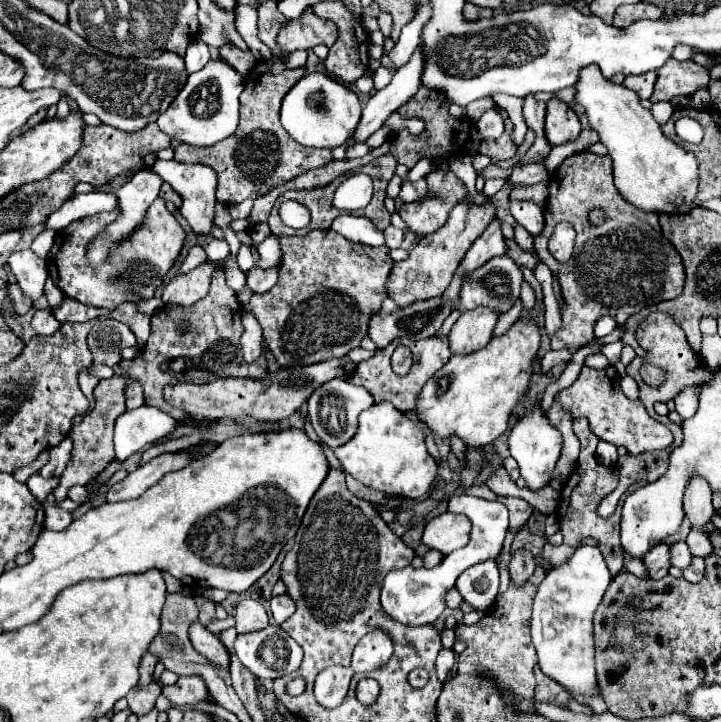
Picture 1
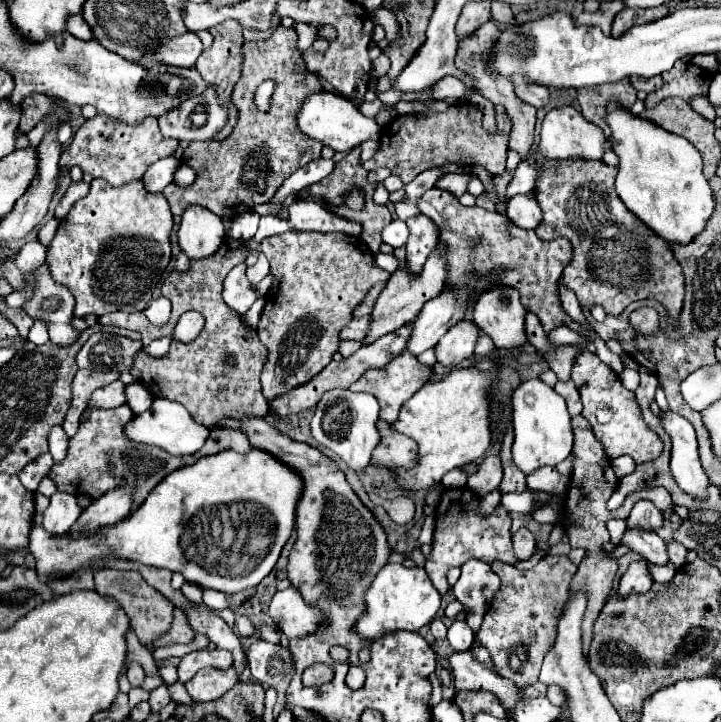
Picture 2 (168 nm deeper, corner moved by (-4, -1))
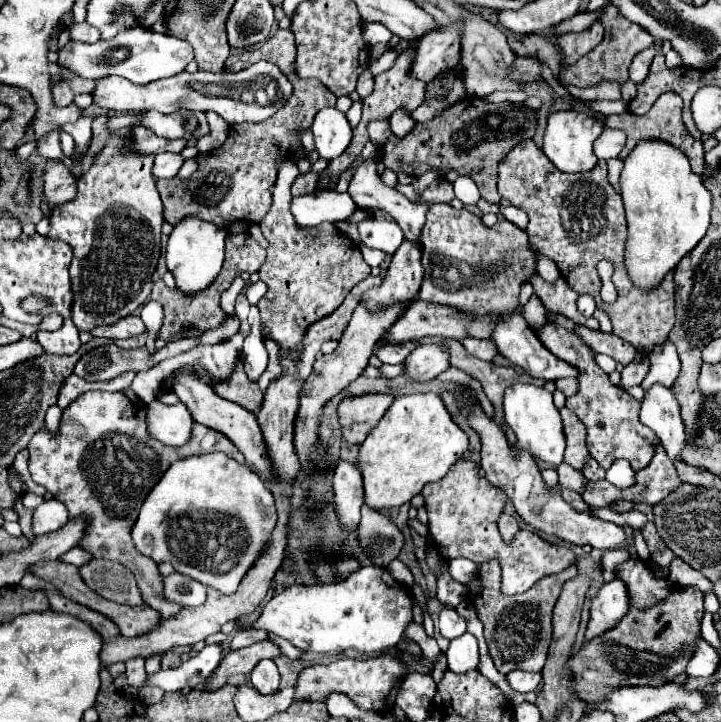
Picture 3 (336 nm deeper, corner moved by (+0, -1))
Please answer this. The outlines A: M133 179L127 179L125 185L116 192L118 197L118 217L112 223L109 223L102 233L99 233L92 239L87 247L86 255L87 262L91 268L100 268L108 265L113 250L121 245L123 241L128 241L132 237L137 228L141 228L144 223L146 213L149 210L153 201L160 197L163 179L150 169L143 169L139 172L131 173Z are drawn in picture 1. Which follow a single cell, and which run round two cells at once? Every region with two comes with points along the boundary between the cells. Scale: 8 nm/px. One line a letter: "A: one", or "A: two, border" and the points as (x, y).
A: one

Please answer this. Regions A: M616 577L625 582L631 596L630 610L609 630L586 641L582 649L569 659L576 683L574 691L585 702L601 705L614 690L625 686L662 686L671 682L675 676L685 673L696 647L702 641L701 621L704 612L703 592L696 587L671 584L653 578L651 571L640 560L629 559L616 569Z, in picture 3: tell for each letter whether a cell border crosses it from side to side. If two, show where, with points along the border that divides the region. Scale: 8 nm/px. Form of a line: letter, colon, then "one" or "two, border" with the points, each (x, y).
A: two, border (671, 584), (666, 596), (652, 605), (642, 609), (630, 607)

